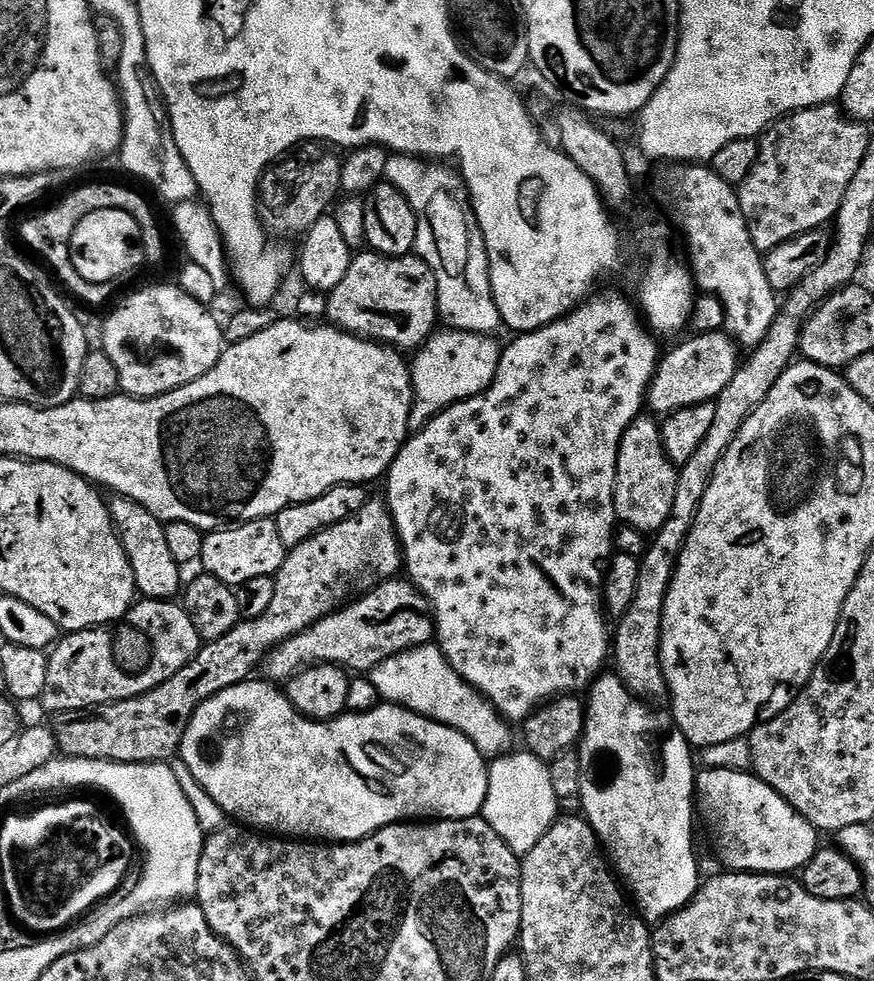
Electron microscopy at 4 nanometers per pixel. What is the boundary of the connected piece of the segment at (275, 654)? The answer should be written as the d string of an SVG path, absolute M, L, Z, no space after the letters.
M389 578L375 585L361 600L353 599L335 609L331 616L324 616L317 624L312 624L302 634L296 634L286 642L278 644L264 659L262 672L269 681L287 682L306 666L314 664L336 664L352 674L370 674L382 662L412 648L423 648L434 640L434 613L431 604L420 593L415 584L404 578Z

